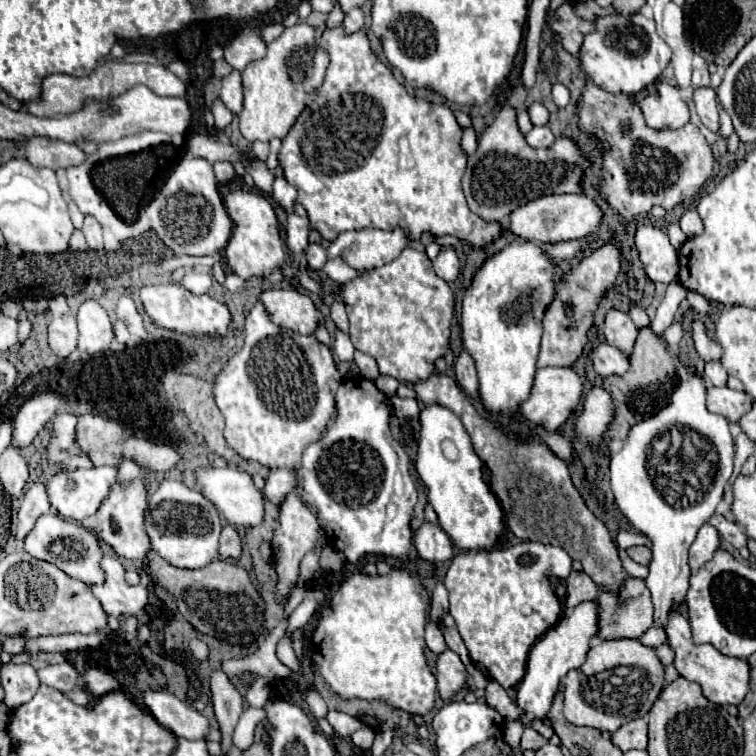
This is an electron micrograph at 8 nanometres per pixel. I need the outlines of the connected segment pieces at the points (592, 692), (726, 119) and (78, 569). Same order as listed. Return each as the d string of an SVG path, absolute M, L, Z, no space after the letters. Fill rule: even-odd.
M604 640L590 646L586 662L564 678L564 716L576 726L614 732L622 724L642 718L664 686L664 666L656 652L638 640Z
M720 110L720 132L718 132L718 136L720 138L730 138L732 132L734 132L734 128L732 128L730 116L724 110Z
M46 514L40 516L30 534L24 538L24 550L32 554L34 558L46 560L60 570L64 570L68 576L84 582L84 584L102 584L104 582L104 572L100 568L100 558L102 550L98 546L98 540L92 532L86 528L74 524L72 520L58 518L56 514Z

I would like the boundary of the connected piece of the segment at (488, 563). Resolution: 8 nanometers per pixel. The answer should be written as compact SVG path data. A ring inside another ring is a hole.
M520 542L510 548L496 550L464 550L454 556L452 566L446 572L446 588L450 594L450 614L456 620L458 632L470 652L472 662L502 688L516 686L524 672L530 648L558 622L562 614L560 599L553 591L549 576L568 578L572 572L572 558L558 546L546 546L540 542Z

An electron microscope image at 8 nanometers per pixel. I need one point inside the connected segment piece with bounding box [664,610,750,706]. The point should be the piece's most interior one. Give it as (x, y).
(724, 680)

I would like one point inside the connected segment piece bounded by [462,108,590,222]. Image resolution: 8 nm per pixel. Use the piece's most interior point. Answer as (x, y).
(505, 172)

